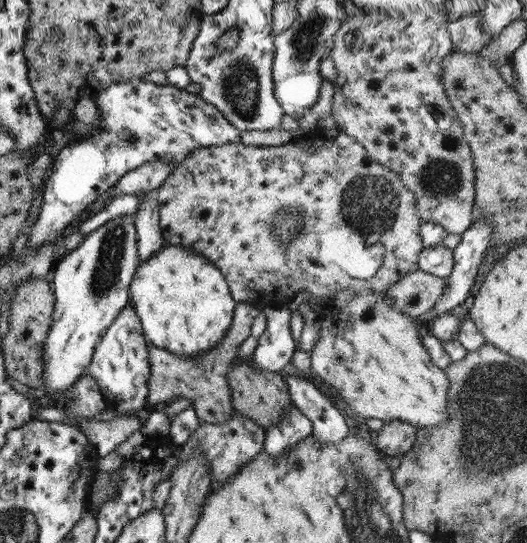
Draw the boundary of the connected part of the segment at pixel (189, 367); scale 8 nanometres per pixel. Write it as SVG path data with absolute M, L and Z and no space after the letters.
M236 303L231 318L230 328L215 348L207 352L187 358L175 356L167 350L160 350L147 342L147 358L149 358L149 380L147 381L147 402L149 406L158 402L171 400L173 396L185 397L189 400L200 422L219 424L229 420L234 408L230 400L229 388L225 382L225 372L229 362L236 357L239 346L250 336L253 319L257 316L256 303Z

